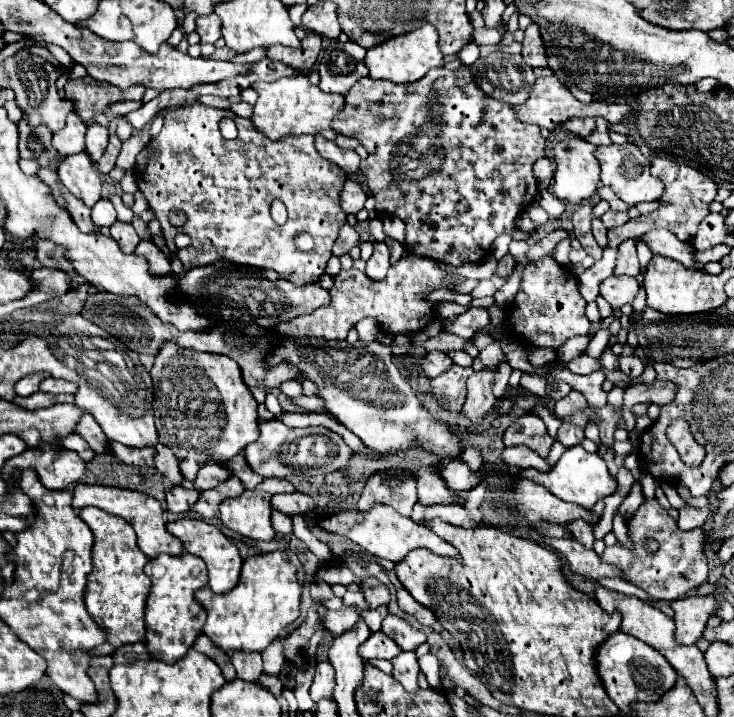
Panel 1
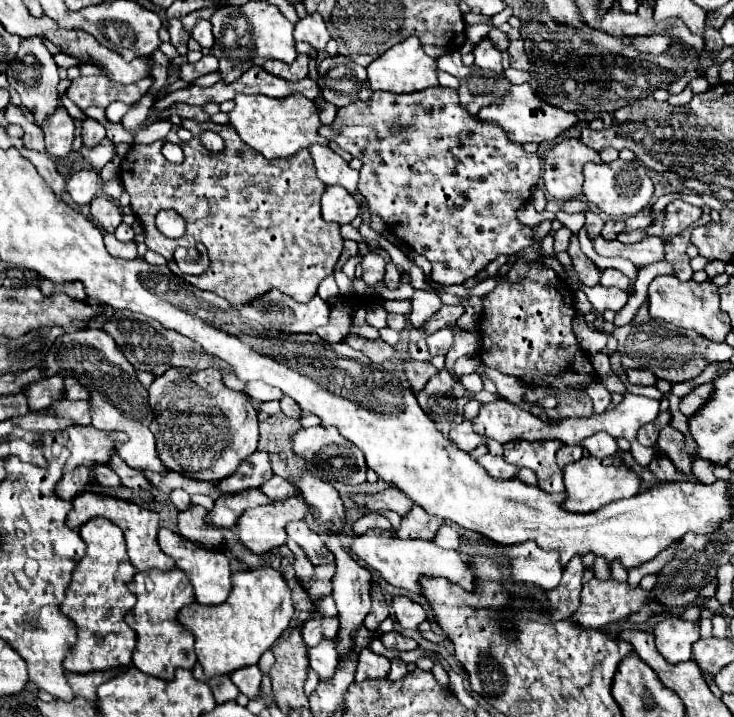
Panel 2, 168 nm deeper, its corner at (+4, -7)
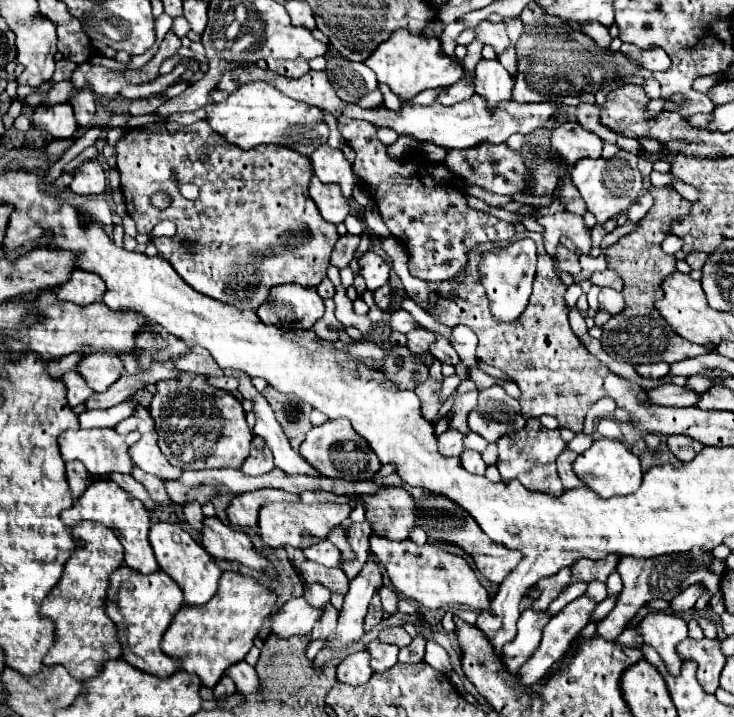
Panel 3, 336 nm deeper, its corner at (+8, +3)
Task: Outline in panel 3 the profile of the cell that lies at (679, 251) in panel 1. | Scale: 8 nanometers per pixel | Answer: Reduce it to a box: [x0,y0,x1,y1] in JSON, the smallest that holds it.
[537,211,593,286]

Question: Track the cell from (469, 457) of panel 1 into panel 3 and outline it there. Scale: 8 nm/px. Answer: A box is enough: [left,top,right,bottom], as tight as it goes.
[465,431,487,451]

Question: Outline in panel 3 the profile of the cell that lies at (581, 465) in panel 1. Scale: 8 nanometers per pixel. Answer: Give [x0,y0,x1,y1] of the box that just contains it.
[573,439,643,497]

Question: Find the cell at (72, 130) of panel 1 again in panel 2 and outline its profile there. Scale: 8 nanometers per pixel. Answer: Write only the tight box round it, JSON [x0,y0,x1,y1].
[41,107,75,157]

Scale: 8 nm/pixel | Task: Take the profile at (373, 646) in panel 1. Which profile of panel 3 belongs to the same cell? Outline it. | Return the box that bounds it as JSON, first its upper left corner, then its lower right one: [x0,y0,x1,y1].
[337,649,373,685]

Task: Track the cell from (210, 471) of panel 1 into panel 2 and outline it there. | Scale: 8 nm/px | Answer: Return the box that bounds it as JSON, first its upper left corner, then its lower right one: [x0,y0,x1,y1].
[219,451,273,493]

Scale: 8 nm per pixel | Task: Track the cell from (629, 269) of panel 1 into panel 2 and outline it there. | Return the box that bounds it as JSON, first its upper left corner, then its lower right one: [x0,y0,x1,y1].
[599,269,629,291]

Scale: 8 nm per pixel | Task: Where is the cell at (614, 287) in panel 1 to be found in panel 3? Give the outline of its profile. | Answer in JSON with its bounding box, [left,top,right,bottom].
[599,287,625,315]

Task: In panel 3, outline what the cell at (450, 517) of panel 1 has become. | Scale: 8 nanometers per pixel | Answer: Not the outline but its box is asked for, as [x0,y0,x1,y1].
[363,487,419,541]

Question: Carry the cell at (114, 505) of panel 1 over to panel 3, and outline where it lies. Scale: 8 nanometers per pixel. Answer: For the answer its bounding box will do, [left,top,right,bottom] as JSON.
[61,479,159,573]

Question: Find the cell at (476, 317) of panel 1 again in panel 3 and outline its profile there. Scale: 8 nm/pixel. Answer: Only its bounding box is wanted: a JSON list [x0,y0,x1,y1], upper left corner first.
[407,329,435,353]

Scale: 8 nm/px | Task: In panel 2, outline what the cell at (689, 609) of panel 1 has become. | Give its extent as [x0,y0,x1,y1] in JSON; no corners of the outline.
[653,617,699,665]

